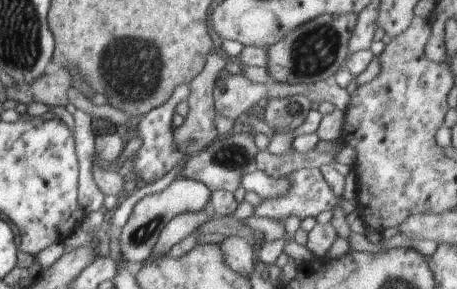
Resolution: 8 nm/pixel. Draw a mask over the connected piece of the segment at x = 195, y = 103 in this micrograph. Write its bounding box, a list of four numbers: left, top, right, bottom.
[174,50,229,156]

